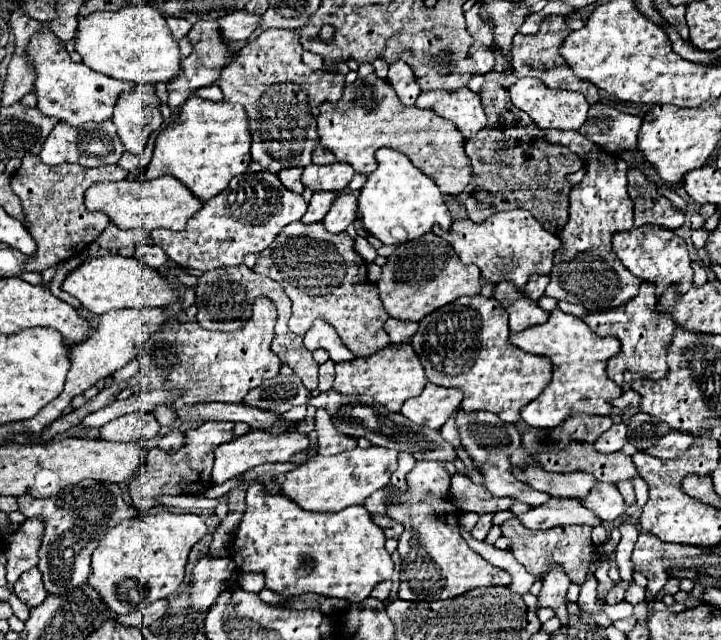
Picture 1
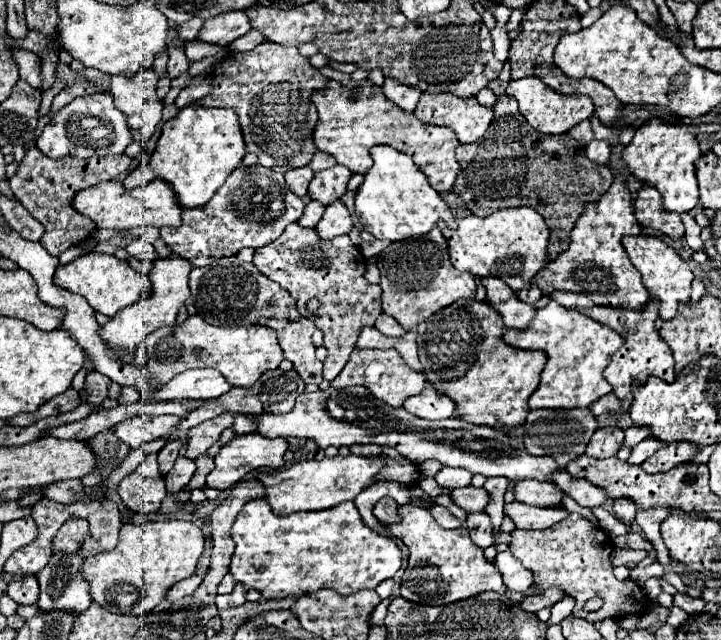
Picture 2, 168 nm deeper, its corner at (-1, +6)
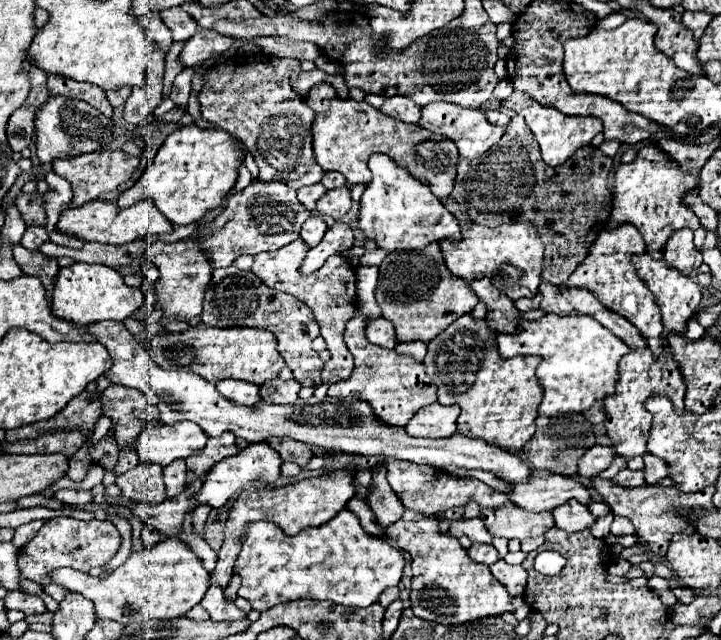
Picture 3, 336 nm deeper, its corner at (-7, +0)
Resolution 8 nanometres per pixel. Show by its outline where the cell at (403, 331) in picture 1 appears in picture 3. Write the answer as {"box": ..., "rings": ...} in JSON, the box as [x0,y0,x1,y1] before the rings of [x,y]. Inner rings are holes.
{"box":[367,318,395,348],"rings":[[[375,318],[367,326],[367,340],[381,348],[395,348],[395,328],[385,318]]]}

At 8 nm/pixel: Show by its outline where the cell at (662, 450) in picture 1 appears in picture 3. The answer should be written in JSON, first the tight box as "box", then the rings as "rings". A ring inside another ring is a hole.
{"box":[611,470,645,488],"rings":[[[621,470],[615,478],[611,478],[611,482],[619,484],[619,486],[625,486],[625,488],[637,488],[637,486],[643,486],[645,484],[645,478],[643,478],[643,470]]]}

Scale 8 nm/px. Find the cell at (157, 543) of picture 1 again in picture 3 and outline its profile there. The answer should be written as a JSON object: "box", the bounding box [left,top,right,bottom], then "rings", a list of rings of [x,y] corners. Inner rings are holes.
{"box":[53,538,209,624],"rings":[[[167,538],[149,550],[133,552],[127,562],[115,568],[107,578],[91,578],[85,572],[61,568],[53,574],[53,580],[89,598],[95,604],[97,618],[115,620],[119,624],[181,618],[203,600],[209,588],[209,572],[203,568],[203,562],[177,538]]]}

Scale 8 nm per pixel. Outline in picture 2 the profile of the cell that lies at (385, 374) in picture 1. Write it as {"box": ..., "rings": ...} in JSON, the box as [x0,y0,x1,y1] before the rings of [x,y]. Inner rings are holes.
{"box":[331,348,425,406],"rings":[[[393,348],[391,350],[353,350],[347,366],[331,382],[331,386],[341,388],[341,386],[355,386],[355,384],[369,388],[373,396],[385,400],[391,406],[401,406],[409,396],[415,396],[423,390],[425,376],[409,368],[407,362],[401,358],[401,354]]]}

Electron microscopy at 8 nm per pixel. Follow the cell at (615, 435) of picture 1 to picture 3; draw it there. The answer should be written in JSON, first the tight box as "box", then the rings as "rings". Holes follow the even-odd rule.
{"box":[577,446,613,478],"rings":[[[593,446],[581,456],[581,462],[577,464],[577,476],[593,478],[601,474],[605,468],[609,468],[611,462],[613,462],[611,446]]]}

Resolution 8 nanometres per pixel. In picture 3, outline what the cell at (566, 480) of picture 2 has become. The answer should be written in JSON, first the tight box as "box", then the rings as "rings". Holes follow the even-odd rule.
{"box":[507,470,591,512],"rings":[[[533,470],[529,482],[509,484],[507,496],[515,506],[531,512],[553,510],[571,498],[581,504],[589,504],[591,500],[591,492],[575,478],[561,474],[545,474],[545,470]]]}

